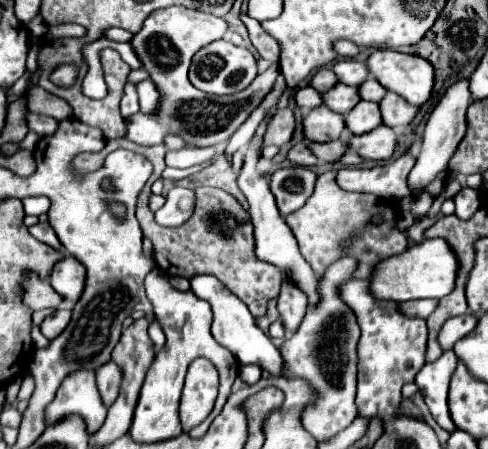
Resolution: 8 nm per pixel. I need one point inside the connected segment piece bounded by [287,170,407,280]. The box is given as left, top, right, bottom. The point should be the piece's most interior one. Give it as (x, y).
(333, 223)

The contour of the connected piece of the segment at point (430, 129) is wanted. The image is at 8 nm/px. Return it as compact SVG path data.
M457 78L445 90L445 94L439 98L439 102L435 104L435 108L429 114L429 120L425 124L423 142L421 142L421 150L419 150L417 162L415 162L415 166L413 166L411 174L409 174L409 186L415 190L415 194L419 194L425 184L429 184L441 170L447 168L449 158L453 156L457 144L461 142L461 138L467 132L467 108L469 108L469 104L471 104L469 78Z

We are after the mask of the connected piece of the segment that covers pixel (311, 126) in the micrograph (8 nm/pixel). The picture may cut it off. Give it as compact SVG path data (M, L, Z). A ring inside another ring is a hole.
M317 106L303 116L303 134L311 142L337 140L343 128L345 128L343 116L329 110L327 106Z

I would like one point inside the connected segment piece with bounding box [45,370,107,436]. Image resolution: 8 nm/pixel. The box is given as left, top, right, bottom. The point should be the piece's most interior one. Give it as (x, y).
(78, 395)

